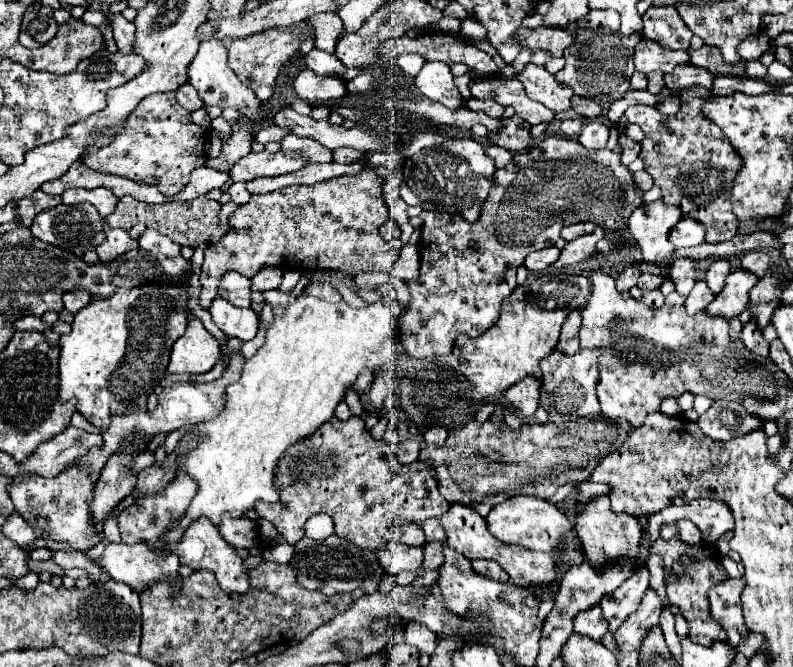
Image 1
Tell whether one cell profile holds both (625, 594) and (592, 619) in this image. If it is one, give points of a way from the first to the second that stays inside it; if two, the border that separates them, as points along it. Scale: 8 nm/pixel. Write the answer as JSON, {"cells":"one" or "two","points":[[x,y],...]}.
{"cells":"two","points":[[599,605],[600,609],[602,610],[602,615],[604,616],[604,619],[608,621],[609,631]]}

